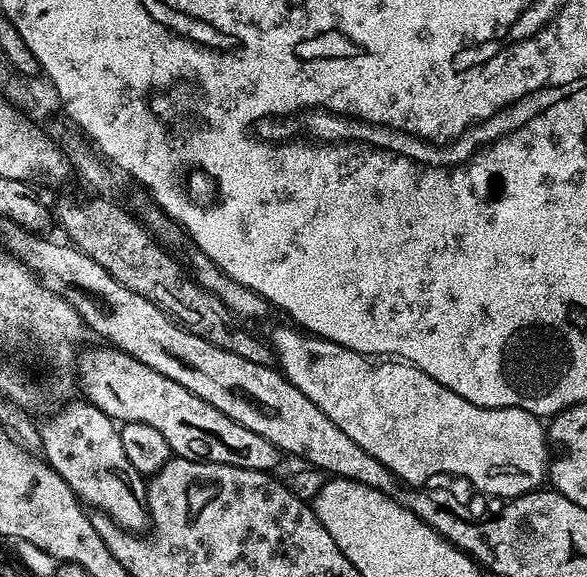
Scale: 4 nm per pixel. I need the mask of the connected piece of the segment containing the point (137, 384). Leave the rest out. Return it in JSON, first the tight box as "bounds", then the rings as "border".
{"bounds":[78,349,282,472],"border":[[[119,349],[107,350],[89,350],[79,356],[78,383],[81,388],[84,386],[83,398],[117,424],[141,423],[150,425],[150,429],[158,429],[158,433],[166,437],[169,452],[181,459],[275,472],[282,452],[266,441],[266,437],[258,437],[258,433],[246,429],[246,425],[238,425],[238,421],[182,389],[182,385],[170,381],[170,377],[162,377],[162,373],[142,365],[142,361],[133,355]]]}

